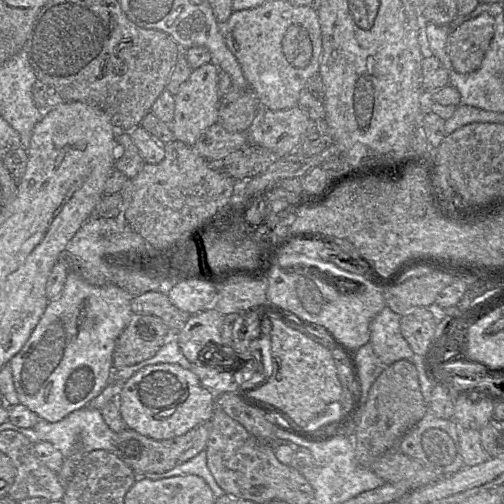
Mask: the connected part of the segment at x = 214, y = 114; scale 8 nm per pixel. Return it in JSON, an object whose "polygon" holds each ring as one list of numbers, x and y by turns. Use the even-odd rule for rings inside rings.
{"polygon":[[213,62,207,63,192,70,190,77,180,87,175,95,174,117,170,124,174,140,192,147,209,127,218,123,220,106,219,72,220,70]]}

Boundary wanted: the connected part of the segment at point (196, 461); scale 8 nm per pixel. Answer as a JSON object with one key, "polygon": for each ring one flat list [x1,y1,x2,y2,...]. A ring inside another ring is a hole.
{"polygon":[[202,450,195,457,186,462,178,463,173,469,164,473,147,473,141,477,146,477,152,480,170,478,179,475,193,474,203,478,211,488,216,499,225,495,225,491,217,484,211,471,207,466,207,453]]}

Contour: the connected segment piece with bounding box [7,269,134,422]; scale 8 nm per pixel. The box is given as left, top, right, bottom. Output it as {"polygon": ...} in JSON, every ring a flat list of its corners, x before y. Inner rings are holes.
{"polygon":[[70,269,64,287,60,295,49,301,47,307,41,316,39,322,31,332,28,340,21,348,21,350,13,356,9,364,13,376,14,387,18,396,19,403,26,406,28,409,38,415,40,419,44,419,48,422,58,422,65,418,71,412,80,408,86,407,88,403,96,397,103,388,112,381,112,355,115,348,116,340,129,323,132,315,134,314,131,310,131,300,133,296,127,291,121,289,118,286,106,285,106,286,95,286,84,280,77,272]]}

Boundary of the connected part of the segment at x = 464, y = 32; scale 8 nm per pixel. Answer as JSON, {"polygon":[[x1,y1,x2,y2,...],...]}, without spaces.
{"polygon":[[487,13,463,22,447,39,452,69,461,74,477,70,495,33,495,20]]}

